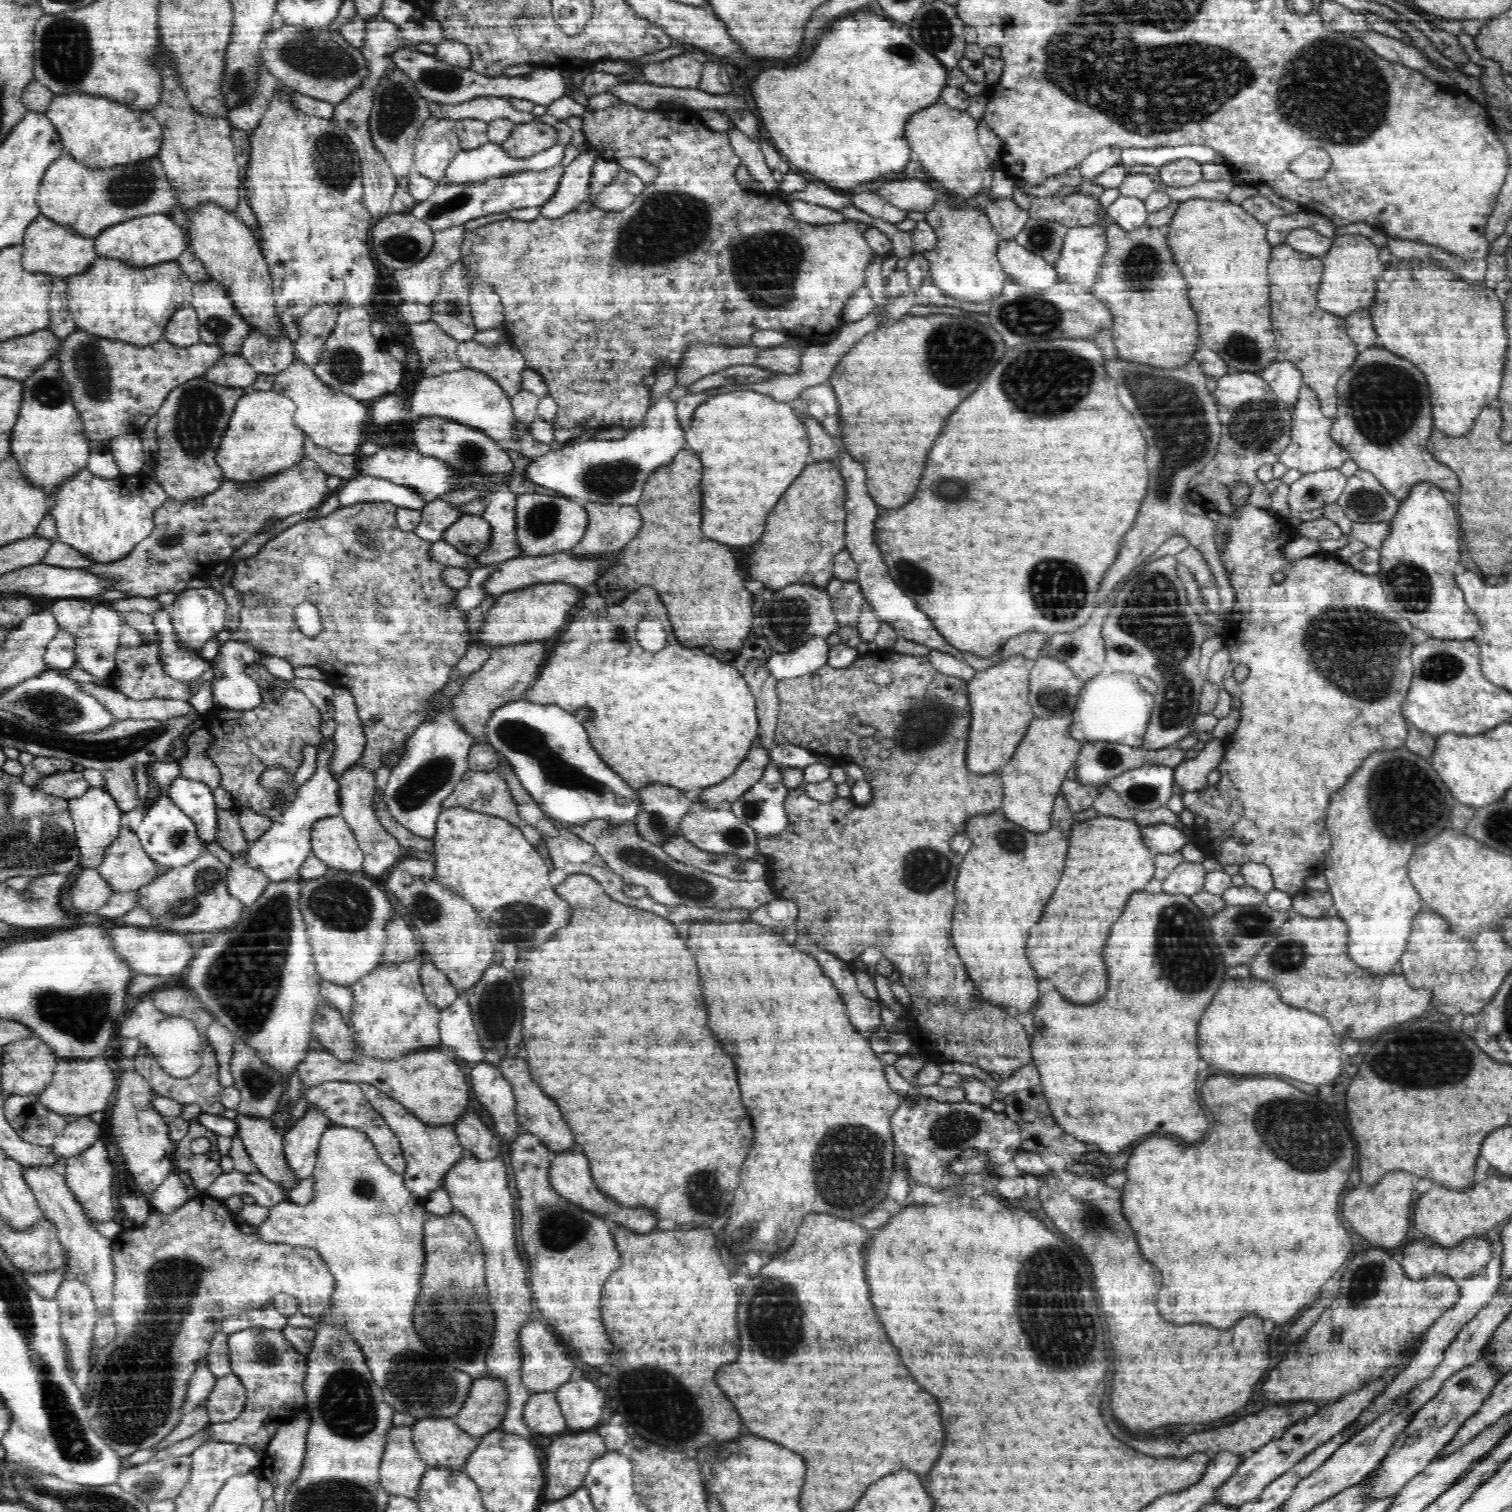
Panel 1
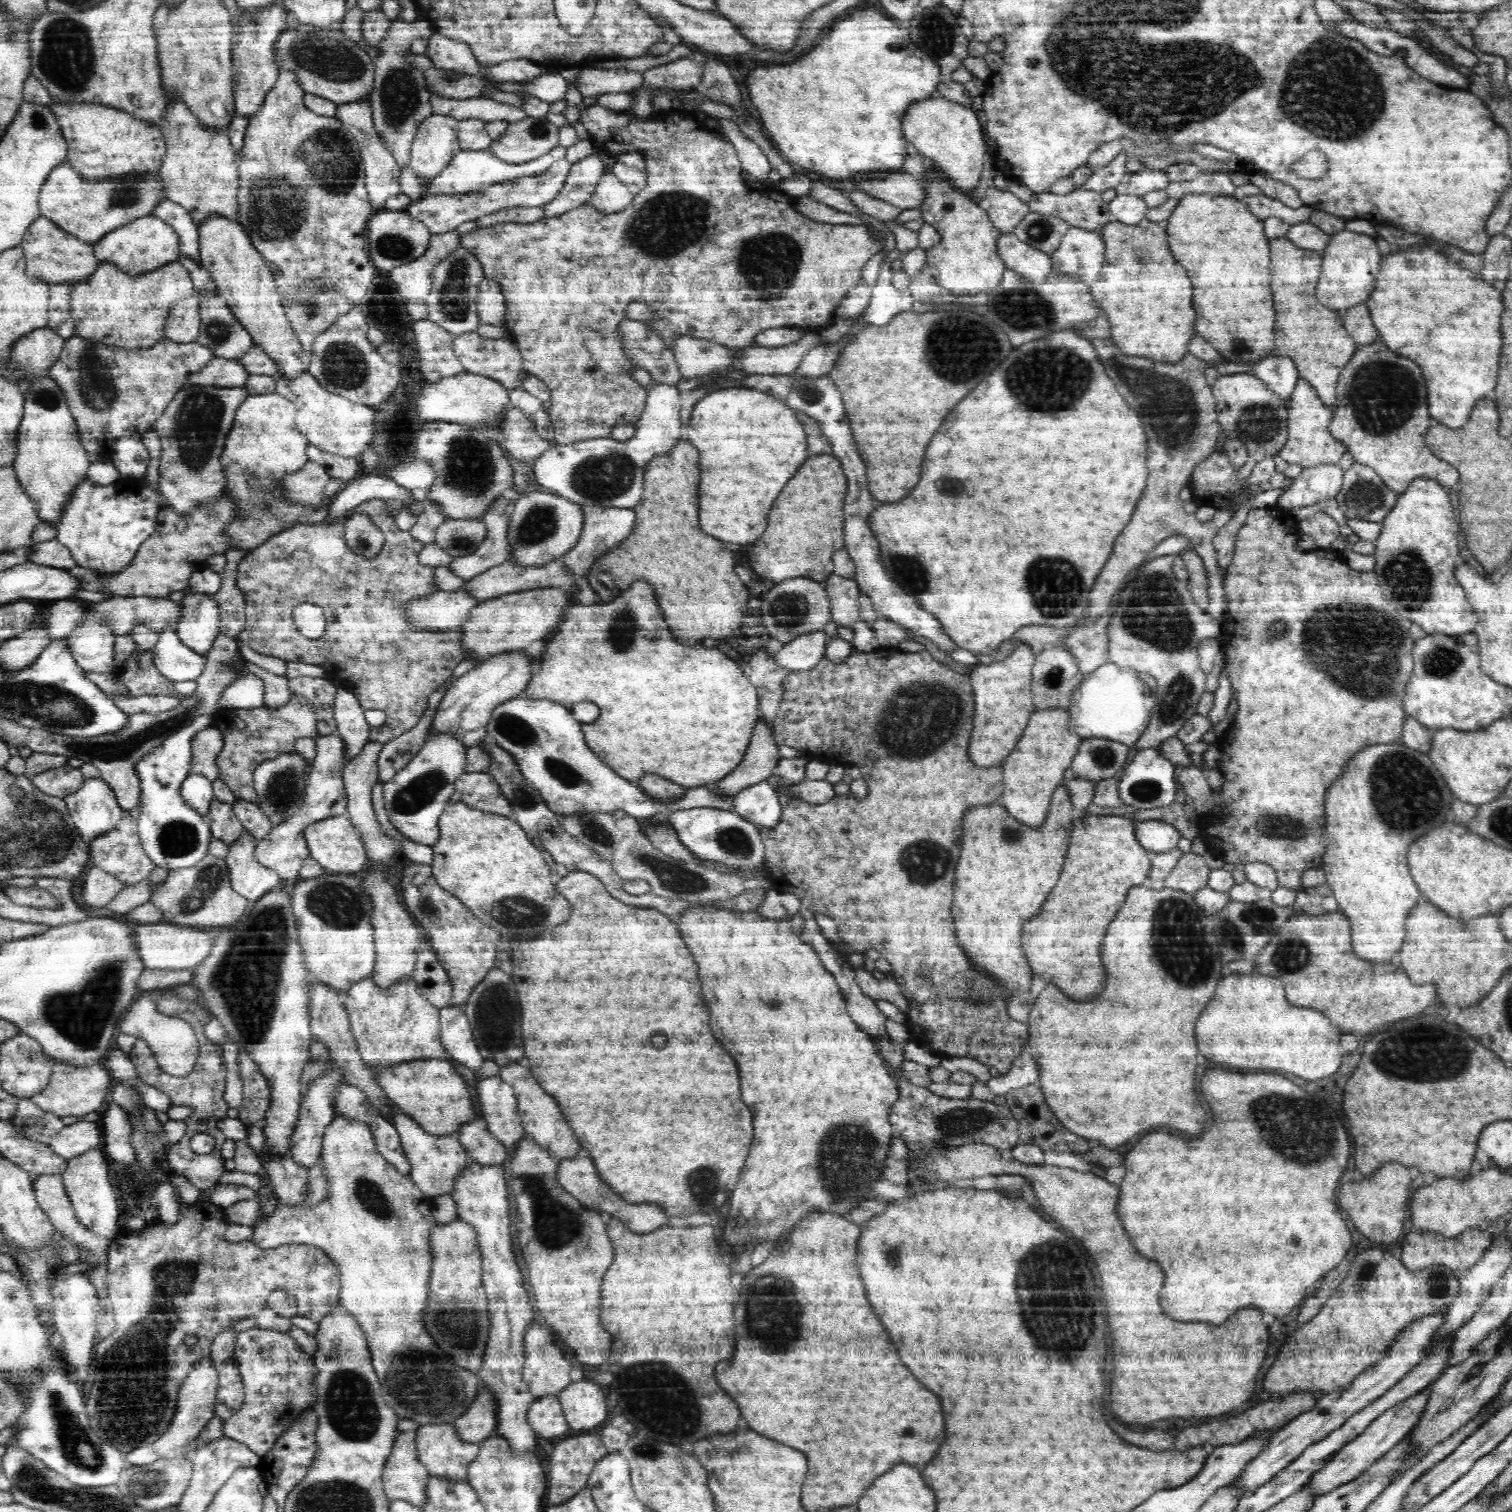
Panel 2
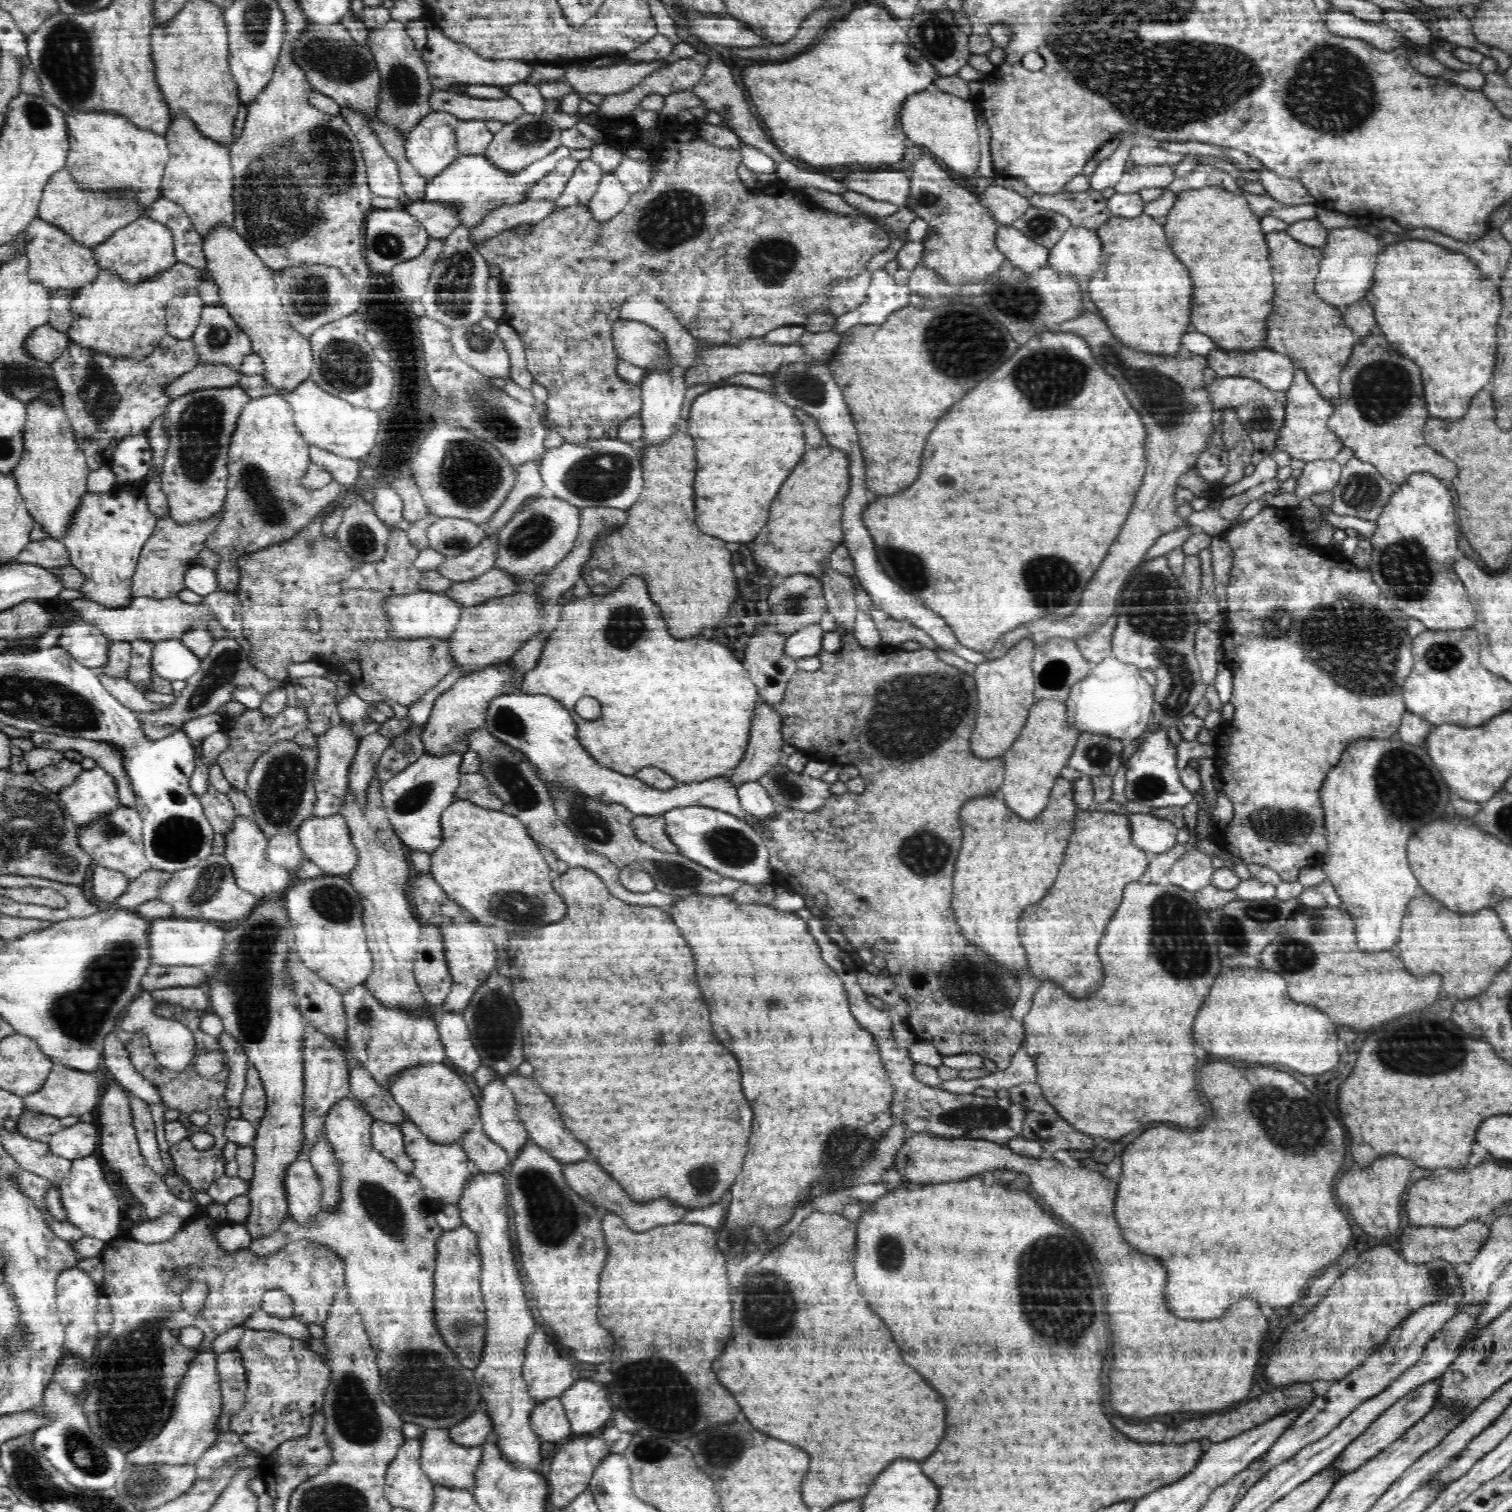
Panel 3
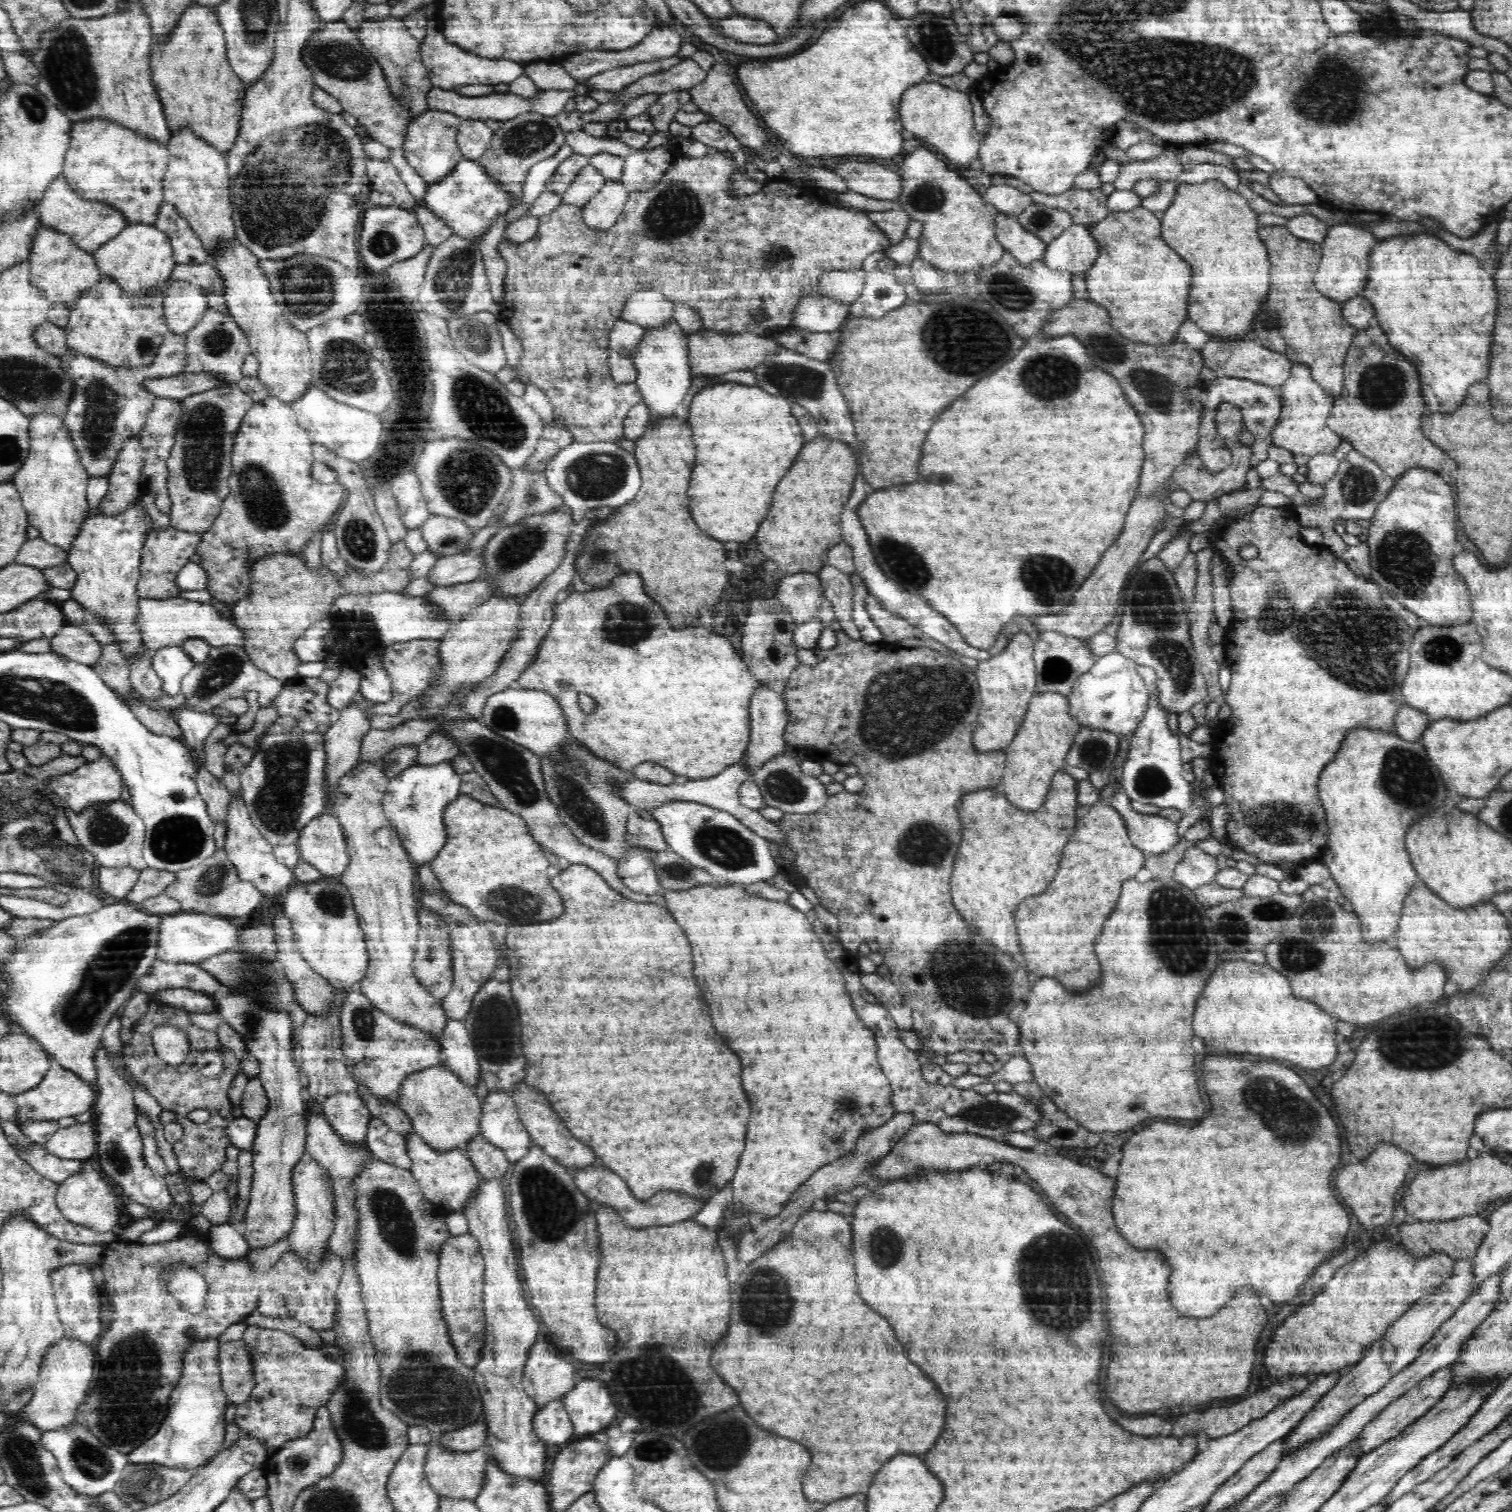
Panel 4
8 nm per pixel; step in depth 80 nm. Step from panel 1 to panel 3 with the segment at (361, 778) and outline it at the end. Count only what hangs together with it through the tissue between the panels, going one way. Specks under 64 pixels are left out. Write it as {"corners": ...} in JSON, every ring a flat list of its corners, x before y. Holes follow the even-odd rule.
{"corners":[[377,732,360,738,357,754,354,755,353,764,347,776,352,787,360,793,358,796,360,803,363,803,363,794,370,781,371,773,376,770,382,752,390,746,391,742,392,738,380,736]]}

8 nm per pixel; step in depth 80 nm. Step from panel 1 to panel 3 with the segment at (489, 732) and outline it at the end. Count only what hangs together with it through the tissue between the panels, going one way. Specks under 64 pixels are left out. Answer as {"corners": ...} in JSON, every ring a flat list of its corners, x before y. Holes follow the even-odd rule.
{"corners":[[518,690,496,697,487,706,486,720,483,721,482,726,500,742,525,754,533,764,533,768,537,770,537,776,545,784,548,792,550,783,558,783,570,791,578,791,585,796,600,797,606,803,617,801,638,816,653,817,666,812,667,809,683,805,702,805,728,811,750,826,764,823,764,818,754,816,753,813,746,812,742,808,730,772,690,784,677,782,674,788,660,789,638,780,635,776,624,776,598,764,596,759,582,747,582,743,578,742,578,738,575,738,580,733,575,730,574,719,571,718,570,712,553,697,544,693,530,694]]}

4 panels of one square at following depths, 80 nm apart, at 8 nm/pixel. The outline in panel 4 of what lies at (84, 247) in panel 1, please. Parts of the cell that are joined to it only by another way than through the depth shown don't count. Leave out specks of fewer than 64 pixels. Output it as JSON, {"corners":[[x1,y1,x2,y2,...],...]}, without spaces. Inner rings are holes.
{"corners":[[43,225,34,239,28,261,31,264,29,282,42,290,42,294,50,302,60,301,71,305,102,277,93,253,75,245,70,236,52,231]]}

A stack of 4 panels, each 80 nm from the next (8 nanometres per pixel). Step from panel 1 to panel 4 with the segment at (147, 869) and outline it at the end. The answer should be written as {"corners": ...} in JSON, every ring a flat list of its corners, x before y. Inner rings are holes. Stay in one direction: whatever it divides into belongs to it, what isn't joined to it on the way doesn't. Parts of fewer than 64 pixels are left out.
{"corners":[[122,800,98,802,98,804,90,804,82,812,74,812,73,809,65,807,64,814,70,821,80,848,93,854,102,867,131,866,140,871,149,867,143,857,145,824,130,803]]}

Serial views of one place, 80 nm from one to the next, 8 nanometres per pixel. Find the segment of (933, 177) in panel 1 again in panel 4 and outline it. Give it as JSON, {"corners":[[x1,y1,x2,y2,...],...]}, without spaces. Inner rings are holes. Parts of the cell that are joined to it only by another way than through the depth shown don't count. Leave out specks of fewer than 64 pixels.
{"corners":[[920,82,911,85,902,96,900,118,904,128,924,142,932,145,938,155,942,155,960,168,976,165,982,135,974,126,974,112,969,94,952,90,938,82]]}

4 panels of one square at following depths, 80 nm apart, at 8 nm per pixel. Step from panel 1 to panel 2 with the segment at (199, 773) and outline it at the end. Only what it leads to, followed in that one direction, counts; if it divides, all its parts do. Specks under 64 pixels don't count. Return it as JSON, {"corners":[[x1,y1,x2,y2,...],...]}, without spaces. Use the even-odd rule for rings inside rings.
{"corners":[[213,725,201,730,192,740,192,767,189,774,201,773,212,782,219,778,219,768,216,757,224,746,223,736]]}

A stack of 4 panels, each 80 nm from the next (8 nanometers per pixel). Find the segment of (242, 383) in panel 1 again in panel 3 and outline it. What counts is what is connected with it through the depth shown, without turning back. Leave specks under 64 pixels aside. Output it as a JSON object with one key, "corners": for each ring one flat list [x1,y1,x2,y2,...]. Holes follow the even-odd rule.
{"corners":[[201,364,176,380,170,381,161,390,170,395,170,398,177,399,192,391,238,386,241,374,242,372,234,372,230,368]]}

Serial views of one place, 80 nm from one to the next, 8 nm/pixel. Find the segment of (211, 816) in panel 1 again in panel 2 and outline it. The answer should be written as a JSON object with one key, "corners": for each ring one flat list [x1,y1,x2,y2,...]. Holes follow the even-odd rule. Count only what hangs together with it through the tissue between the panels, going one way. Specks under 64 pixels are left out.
{"corners":[[201,773,189,774,184,782,181,784,181,795,197,809,198,813,201,813,206,820,209,820,210,816,210,802,212,801,212,781]]}

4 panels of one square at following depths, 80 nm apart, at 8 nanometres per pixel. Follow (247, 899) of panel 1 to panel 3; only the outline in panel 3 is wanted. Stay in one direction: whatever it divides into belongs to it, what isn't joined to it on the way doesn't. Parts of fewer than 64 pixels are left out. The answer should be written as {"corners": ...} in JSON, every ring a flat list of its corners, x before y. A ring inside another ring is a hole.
{"corners":[[236,816,232,830,226,834,225,840,224,855,233,869,237,884,241,888,248,889,254,896,261,898,272,894,272,892,285,891,295,882,294,874,267,861,265,853,268,850,268,837,259,831,256,821]]}

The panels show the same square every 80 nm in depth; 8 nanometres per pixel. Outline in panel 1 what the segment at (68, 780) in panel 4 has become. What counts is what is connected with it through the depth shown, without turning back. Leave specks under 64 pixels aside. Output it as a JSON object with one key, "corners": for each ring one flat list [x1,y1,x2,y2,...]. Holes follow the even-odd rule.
{"corners":[[90,785,86,794,78,796,78,798,70,798,67,802,78,840,78,849,81,850,81,867,97,869,106,846,110,842,114,842,119,834,120,818,122,818,123,812,118,808,114,797,100,785]]}

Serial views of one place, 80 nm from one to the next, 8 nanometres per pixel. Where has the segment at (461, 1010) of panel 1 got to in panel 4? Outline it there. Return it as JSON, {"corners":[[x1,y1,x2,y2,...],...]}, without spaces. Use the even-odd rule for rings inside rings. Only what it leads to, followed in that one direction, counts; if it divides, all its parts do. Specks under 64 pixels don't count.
{"corners":[[449,1019,441,1038,442,1065,474,1088,481,1078,480,1061,466,1025,461,1020]]}

